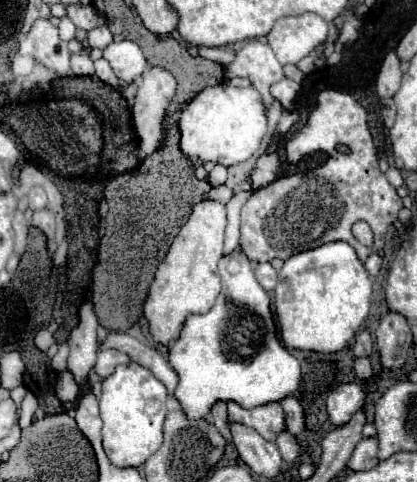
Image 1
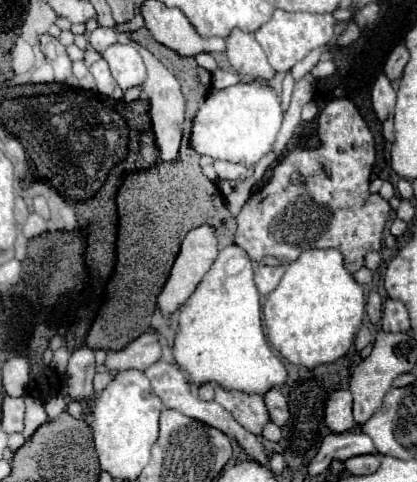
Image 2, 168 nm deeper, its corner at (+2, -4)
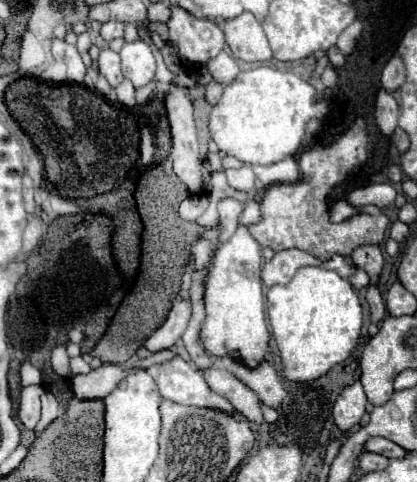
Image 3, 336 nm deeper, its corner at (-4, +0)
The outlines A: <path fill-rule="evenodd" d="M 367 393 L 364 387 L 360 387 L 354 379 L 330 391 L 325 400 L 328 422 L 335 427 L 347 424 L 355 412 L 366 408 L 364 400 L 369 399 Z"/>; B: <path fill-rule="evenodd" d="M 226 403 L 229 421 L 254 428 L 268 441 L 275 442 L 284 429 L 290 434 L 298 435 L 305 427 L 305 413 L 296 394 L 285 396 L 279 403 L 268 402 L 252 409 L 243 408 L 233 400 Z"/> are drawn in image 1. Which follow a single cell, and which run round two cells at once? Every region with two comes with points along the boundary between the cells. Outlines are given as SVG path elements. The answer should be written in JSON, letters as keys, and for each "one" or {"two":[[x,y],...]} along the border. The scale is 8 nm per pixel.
{"A":"one","B":{"two":[[279,403],[280,409],[283,412],[285,428]]}}

